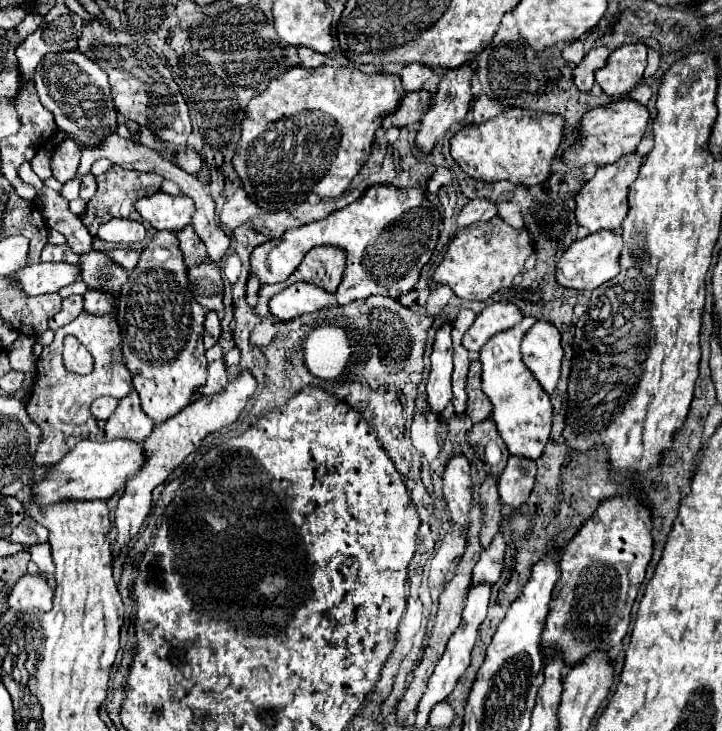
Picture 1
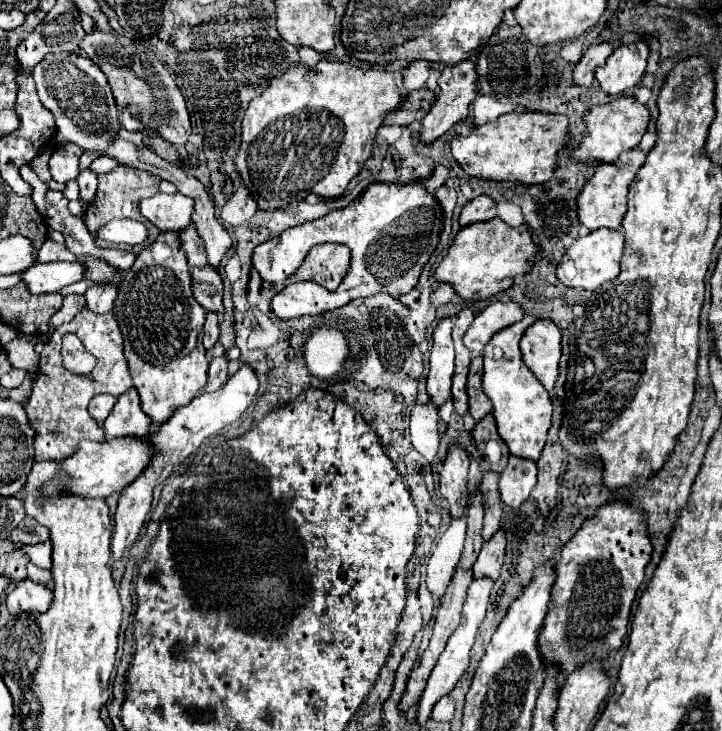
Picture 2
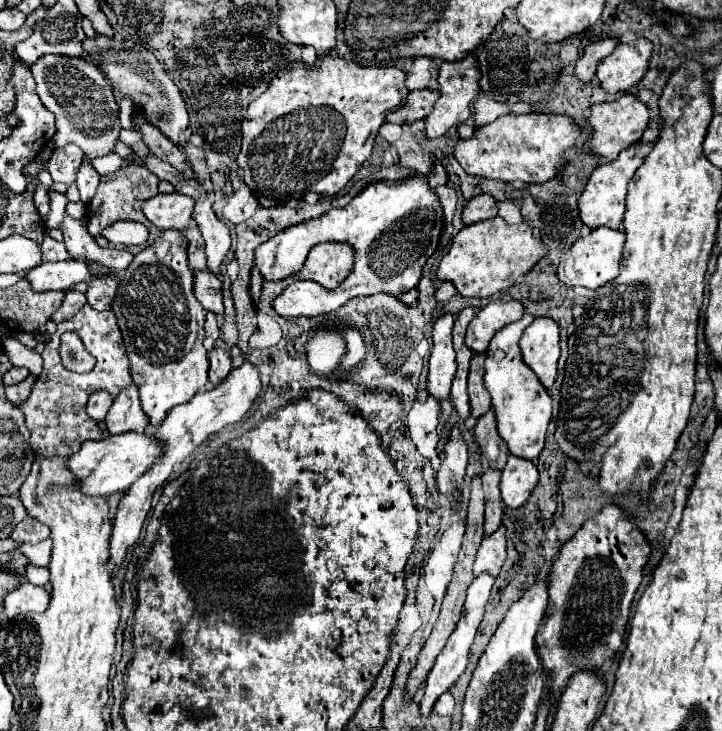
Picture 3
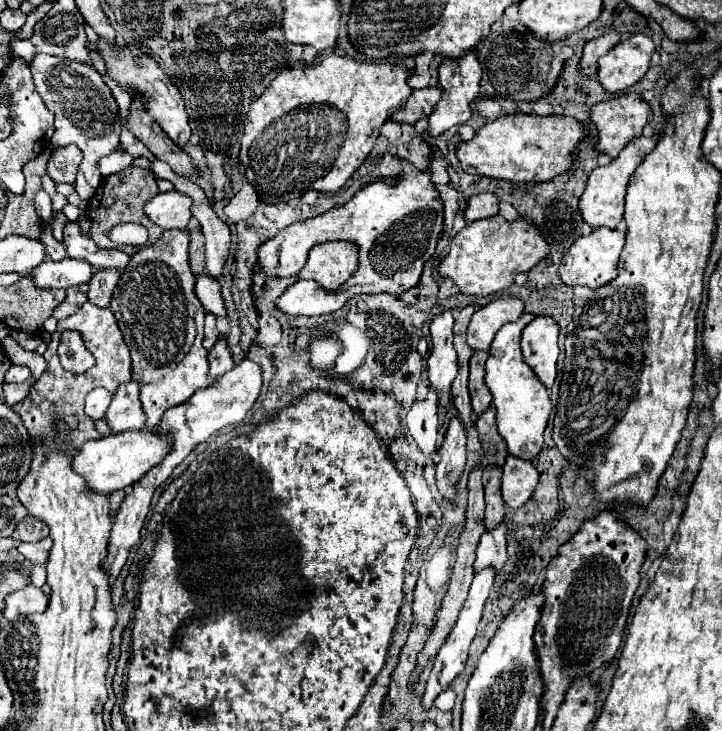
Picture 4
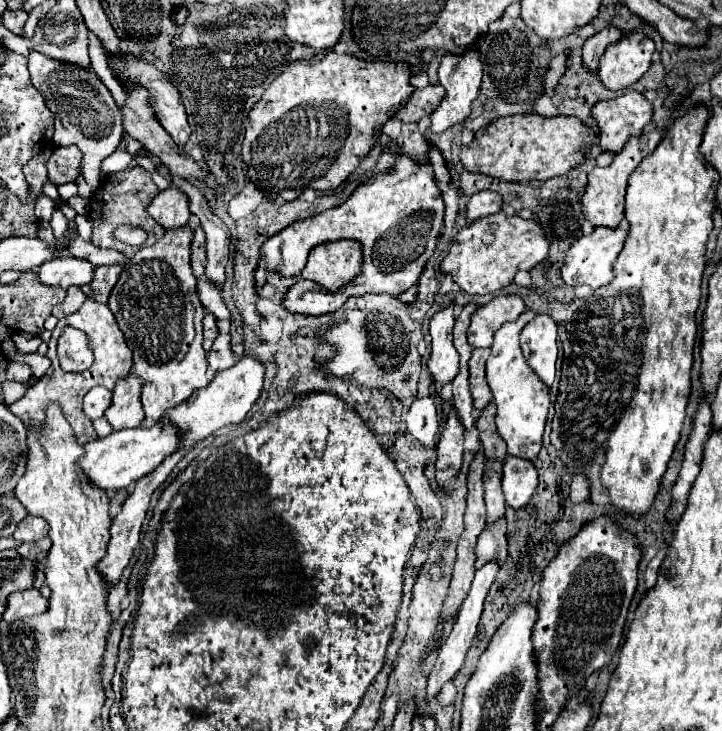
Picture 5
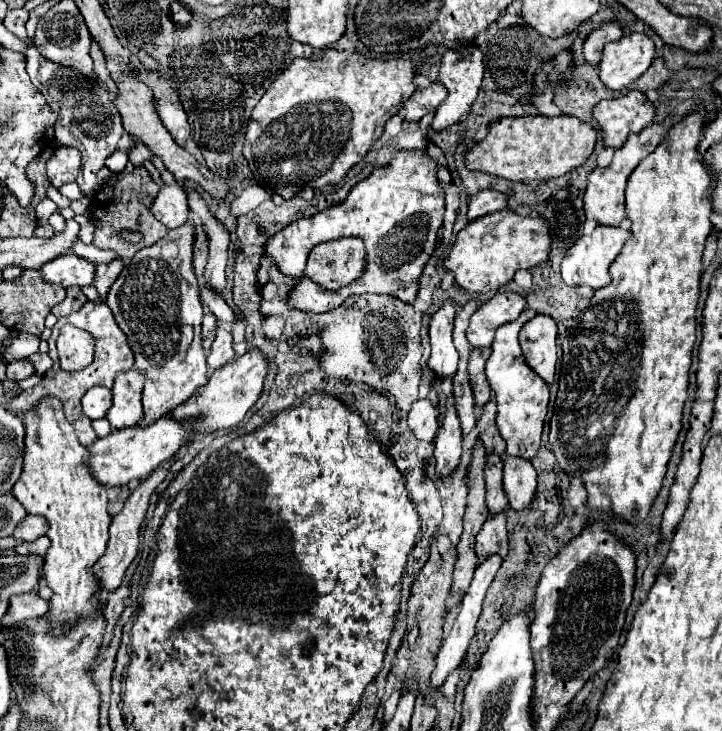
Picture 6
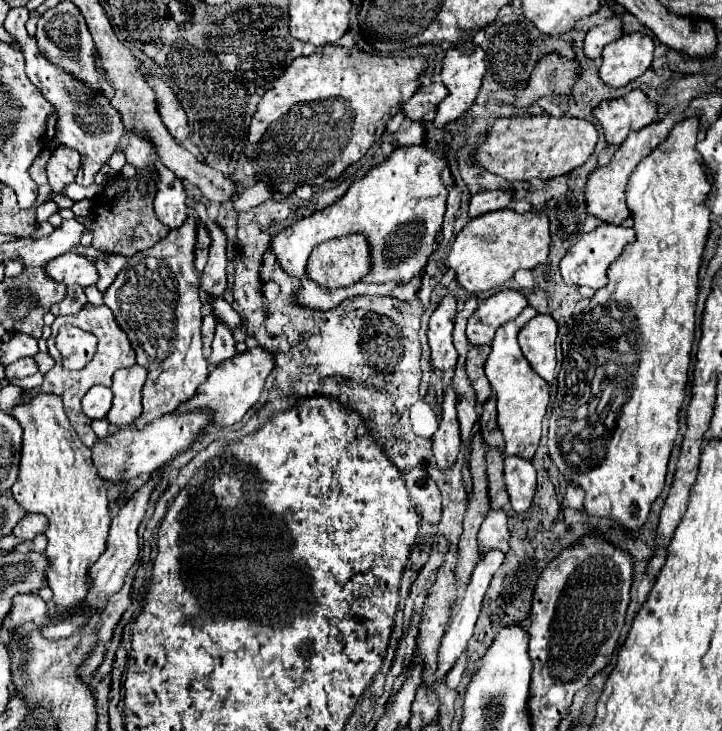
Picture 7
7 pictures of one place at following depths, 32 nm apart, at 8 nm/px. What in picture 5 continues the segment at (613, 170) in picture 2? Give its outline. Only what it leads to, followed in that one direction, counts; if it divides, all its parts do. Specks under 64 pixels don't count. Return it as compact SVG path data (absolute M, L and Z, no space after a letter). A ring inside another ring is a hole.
M652 126L652 130L640 134L640 136L632 136L626 146L622 148L622 152L616 152L612 164L608 168L594 168L588 174L588 186L586 192L582 196L582 212L586 216L586 220L590 220L594 226L608 226L608 228L616 228L622 218L624 218L624 194L626 194L626 180L630 176L632 170L636 170L636 166L640 164L642 158L646 158L664 138L664 128Z

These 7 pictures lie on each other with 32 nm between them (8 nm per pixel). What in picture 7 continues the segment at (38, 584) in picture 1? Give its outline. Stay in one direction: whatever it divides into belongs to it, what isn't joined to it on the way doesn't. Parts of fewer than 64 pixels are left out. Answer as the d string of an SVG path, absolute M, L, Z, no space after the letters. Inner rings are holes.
M34 594L16 596L12 612L4 618L4 628L12 632L12 630L24 626L26 622L42 624L46 614L48 614L48 604L40 596L34 596Z

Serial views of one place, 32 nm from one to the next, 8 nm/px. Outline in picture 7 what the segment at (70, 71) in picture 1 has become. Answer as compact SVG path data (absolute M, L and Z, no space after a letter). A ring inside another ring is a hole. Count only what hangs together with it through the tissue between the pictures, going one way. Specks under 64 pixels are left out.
M24 6L12 8L8 12L4 28L10 36L14 36L14 40L18 42L18 46L20 46L24 58L26 58L26 74L28 74L30 82L58 110L58 124L56 124L58 140L80 152L82 163L75 178L76 183L82 186L90 186L90 184L94 184L96 172L102 168L102 164L118 148L118 142L124 134L122 118L110 106L110 100L104 94L92 92L90 88L86 88L84 84L80 84L78 80L68 76L68 72L64 72L60 68L54 68L52 64L48 64L48 60L44 60L44 56L38 52L36 40L26 30L26 20L28 20L28 8L24 8Z

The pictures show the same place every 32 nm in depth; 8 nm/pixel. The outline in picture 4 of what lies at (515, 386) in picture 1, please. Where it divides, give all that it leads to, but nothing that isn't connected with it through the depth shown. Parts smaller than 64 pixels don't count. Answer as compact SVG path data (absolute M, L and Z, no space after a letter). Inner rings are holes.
M524 312L516 322L504 324L504 328L496 332L492 348L490 348L490 356L486 360L486 386L490 388L494 398L492 402L496 406L498 432L506 440L508 452L524 460L536 460L544 444L542 434L548 424L548 416L552 408L548 388L538 380L532 368L524 362L522 350L520 350L520 334L532 318L534 316L530 312Z

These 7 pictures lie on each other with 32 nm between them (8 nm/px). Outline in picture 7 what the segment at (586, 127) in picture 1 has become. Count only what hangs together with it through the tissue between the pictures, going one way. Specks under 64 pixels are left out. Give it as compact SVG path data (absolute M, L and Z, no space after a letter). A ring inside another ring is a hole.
M632 90L626 96L600 102L594 116L604 128L606 142L620 144L626 140L630 130L640 130L656 120L658 104L652 102L642 90Z

